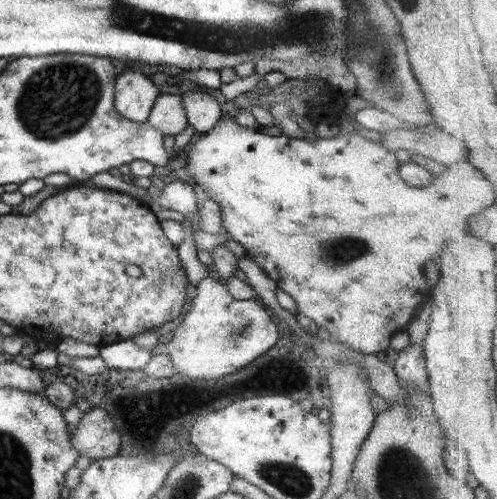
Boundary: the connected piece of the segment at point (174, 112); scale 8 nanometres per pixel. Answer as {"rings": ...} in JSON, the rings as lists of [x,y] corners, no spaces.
{"rings":[[[175,90],[161,91],[146,122],[164,137],[175,137],[188,124],[182,107],[180,96]]]}

